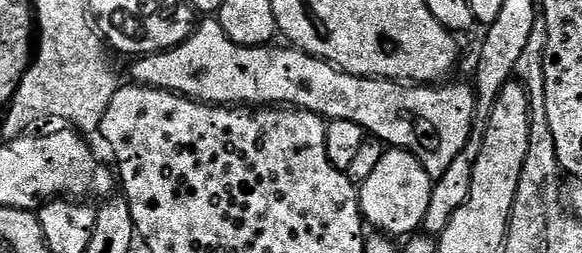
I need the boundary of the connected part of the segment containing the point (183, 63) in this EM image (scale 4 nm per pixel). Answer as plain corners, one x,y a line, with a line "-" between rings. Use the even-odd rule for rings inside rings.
207,18
204,20
207,21
204,24
202,21
185,43
178,44
177,47
170,48
167,52
155,52
151,56
138,57
132,63
135,65
131,68
130,79
136,84
146,84
148,88
160,88
166,92
176,92
179,96
187,96
191,100
198,100
200,104
214,104
216,106
290,106
303,108
307,112
322,116
326,121
344,120
345,122
357,122
357,126
361,126
364,133
370,134
374,139
383,141
384,145
391,148
402,148
405,152
412,152
421,162
421,166
425,166
425,170
433,178
438,178
441,174
445,174
449,162
453,162
453,158
457,158
457,154
461,154
461,150
465,150
472,131
476,127
476,91
470,83
451,84
452,82
439,82
436,84
411,84
408,86
406,83
397,80
381,80
378,76
354,76
348,72
342,72
340,68
336,68
329,61
321,60
318,56
310,56
308,52
301,52
294,46
246,48
237,42
233,42
233,38
229,38
229,34
225,34
225,30
219,25
218,19

